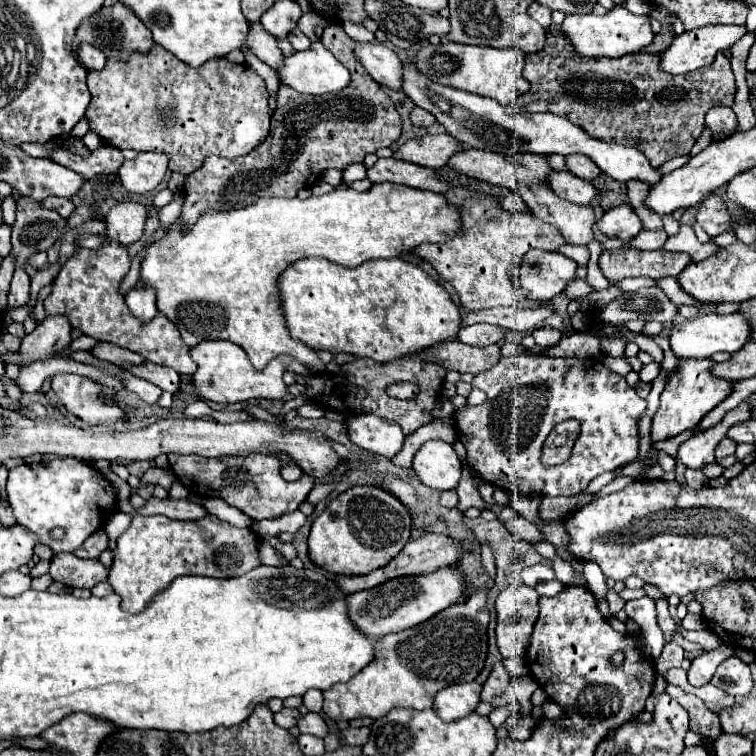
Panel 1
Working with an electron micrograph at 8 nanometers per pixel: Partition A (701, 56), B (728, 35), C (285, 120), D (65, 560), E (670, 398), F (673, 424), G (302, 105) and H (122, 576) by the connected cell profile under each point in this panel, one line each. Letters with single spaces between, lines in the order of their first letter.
A B
C G
D
E F
H

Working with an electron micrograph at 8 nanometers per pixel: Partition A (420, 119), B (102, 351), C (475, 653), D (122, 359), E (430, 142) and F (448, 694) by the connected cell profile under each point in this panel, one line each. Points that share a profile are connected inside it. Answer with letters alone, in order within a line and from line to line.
A
B D
C
E
F

